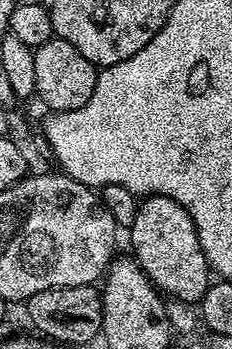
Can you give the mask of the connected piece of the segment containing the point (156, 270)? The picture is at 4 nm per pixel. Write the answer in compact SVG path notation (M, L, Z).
M163 194L144 197L140 202L143 203L131 226L131 246L135 249L135 261L156 287L174 301L190 304L204 301L207 298L207 287L213 281L213 271L207 264L191 214L185 212L181 204Z

